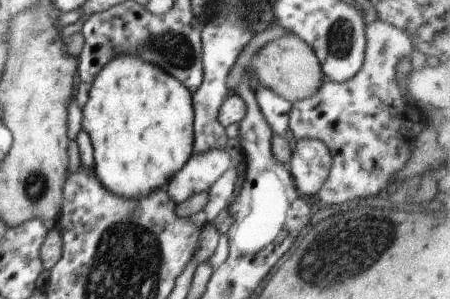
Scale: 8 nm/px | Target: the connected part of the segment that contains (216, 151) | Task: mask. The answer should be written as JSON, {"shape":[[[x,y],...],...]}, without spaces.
{"shape":[[[212,148],[193,154],[168,184],[166,193],[176,204],[184,203],[193,195],[209,192],[230,167],[231,155],[224,148]]]}

